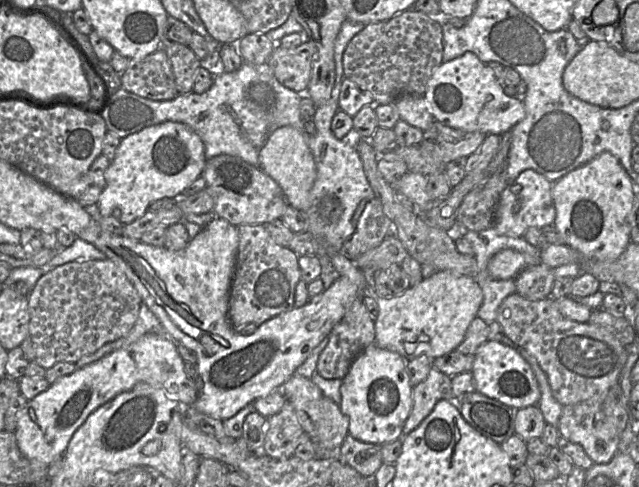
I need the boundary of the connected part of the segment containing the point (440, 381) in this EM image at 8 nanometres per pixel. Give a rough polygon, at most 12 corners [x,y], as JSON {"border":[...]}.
{"border":[[432,367],[413,387],[403,436],[440,400],[455,400],[451,377]]}

